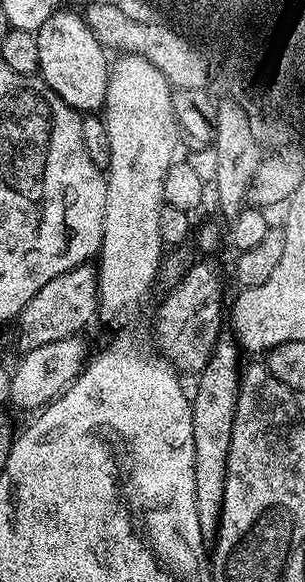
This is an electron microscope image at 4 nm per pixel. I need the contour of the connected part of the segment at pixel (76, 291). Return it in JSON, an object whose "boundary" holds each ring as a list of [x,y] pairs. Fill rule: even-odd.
{"boundary":[[[86,263],[51,279],[22,307],[16,318],[17,345],[21,353],[31,351],[35,347],[43,347],[43,343],[55,343],[59,339],[78,336],[81,328],[99,313],[97,296],[97,272],[92,264]]]}

